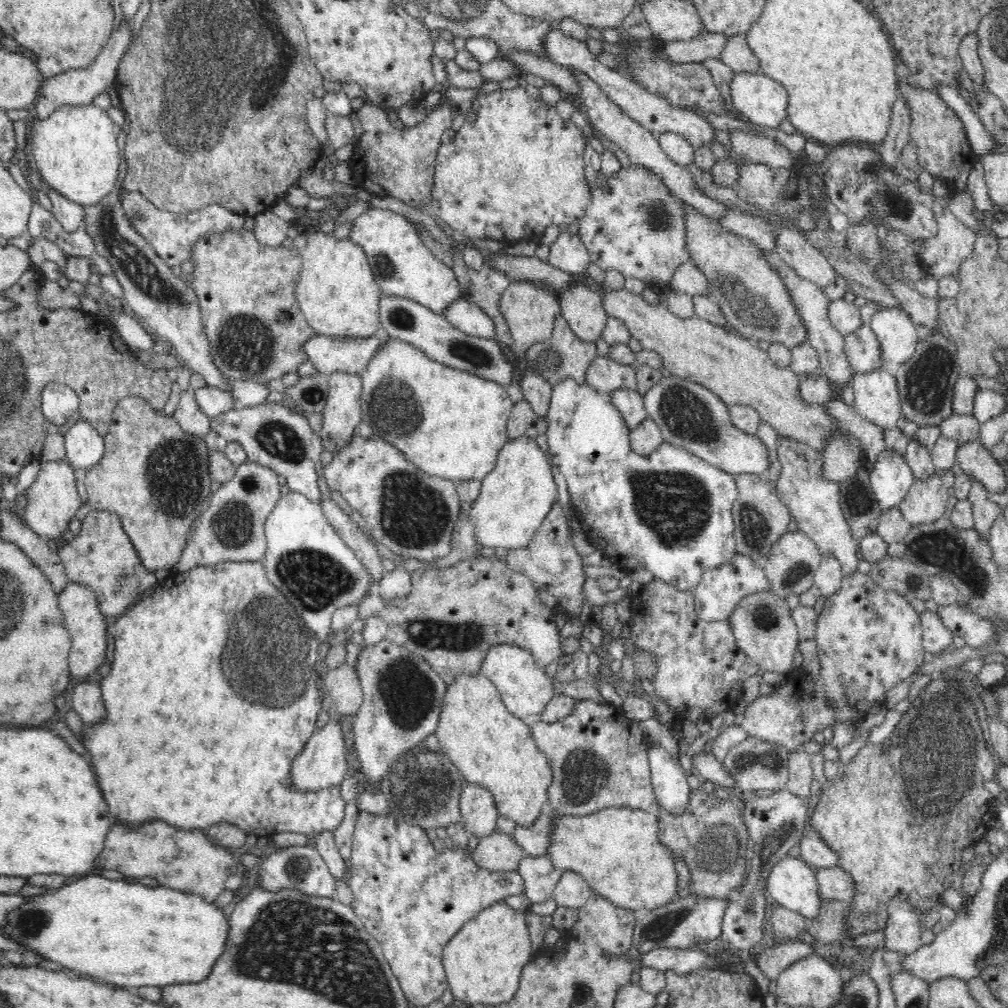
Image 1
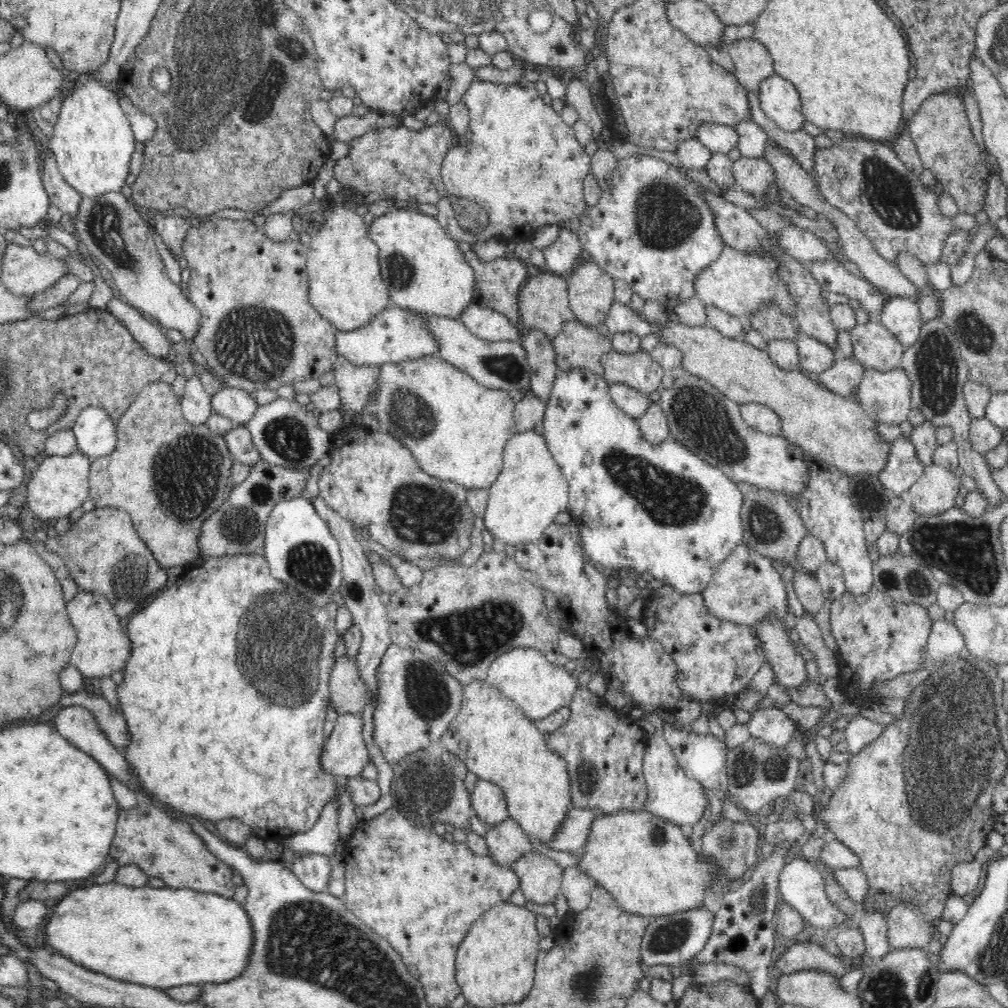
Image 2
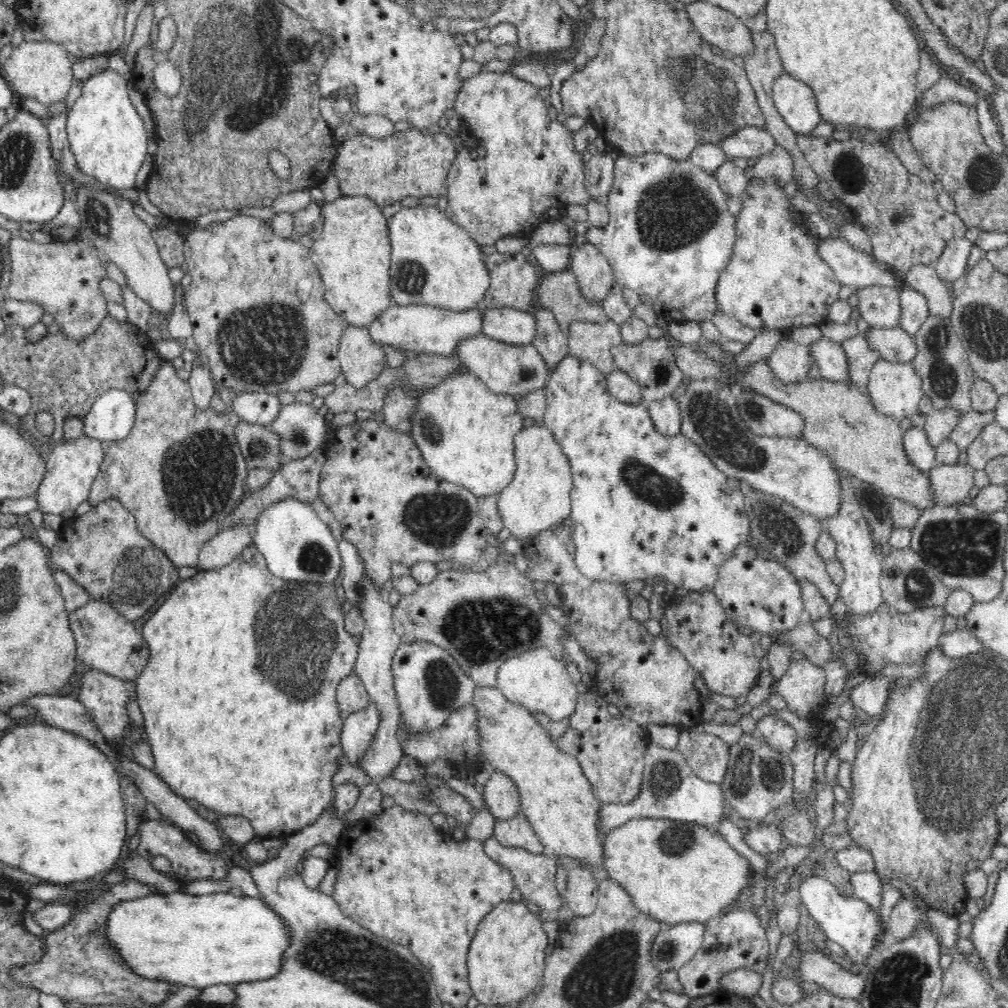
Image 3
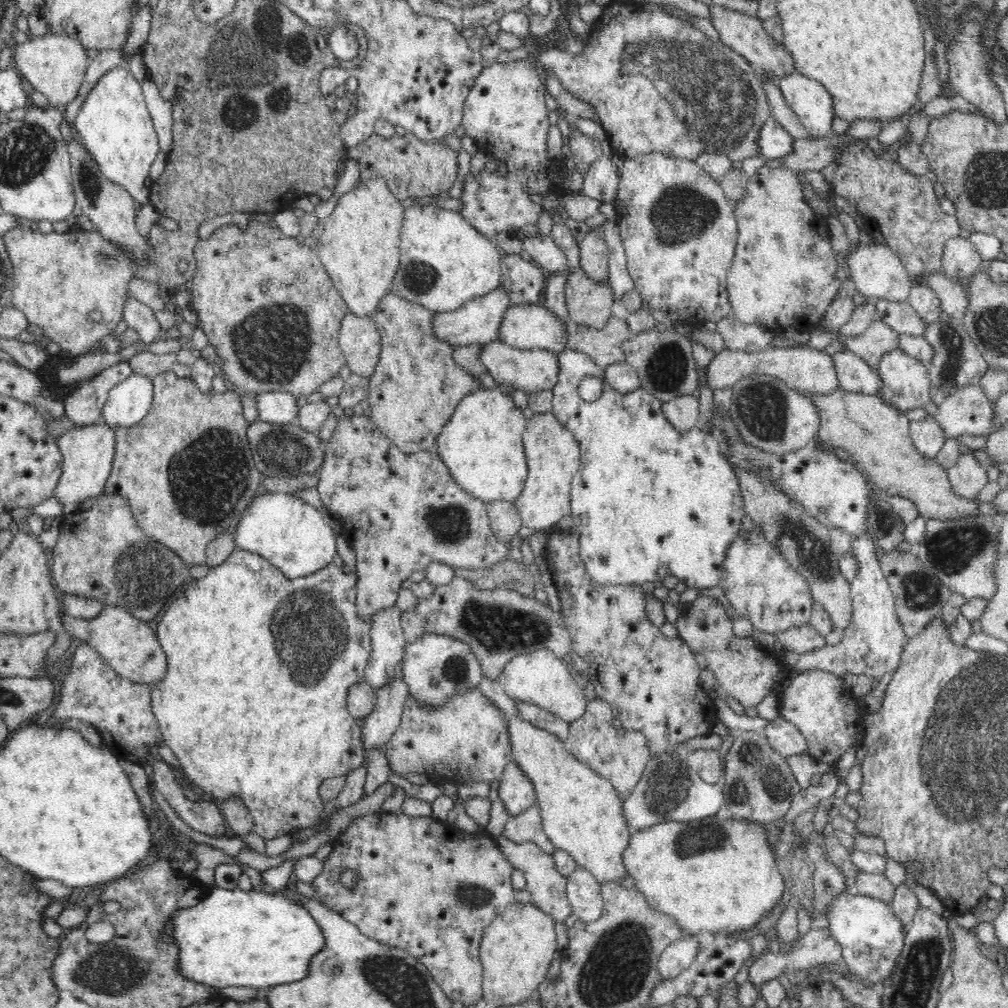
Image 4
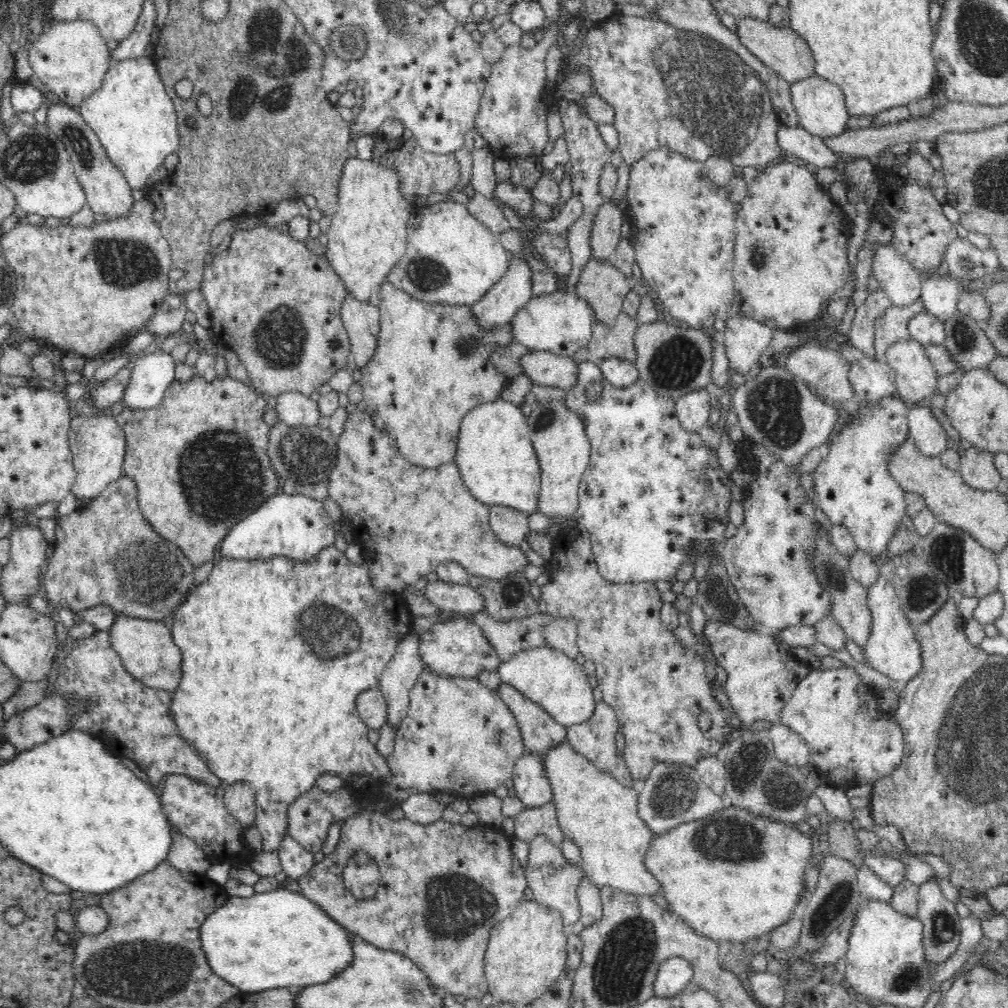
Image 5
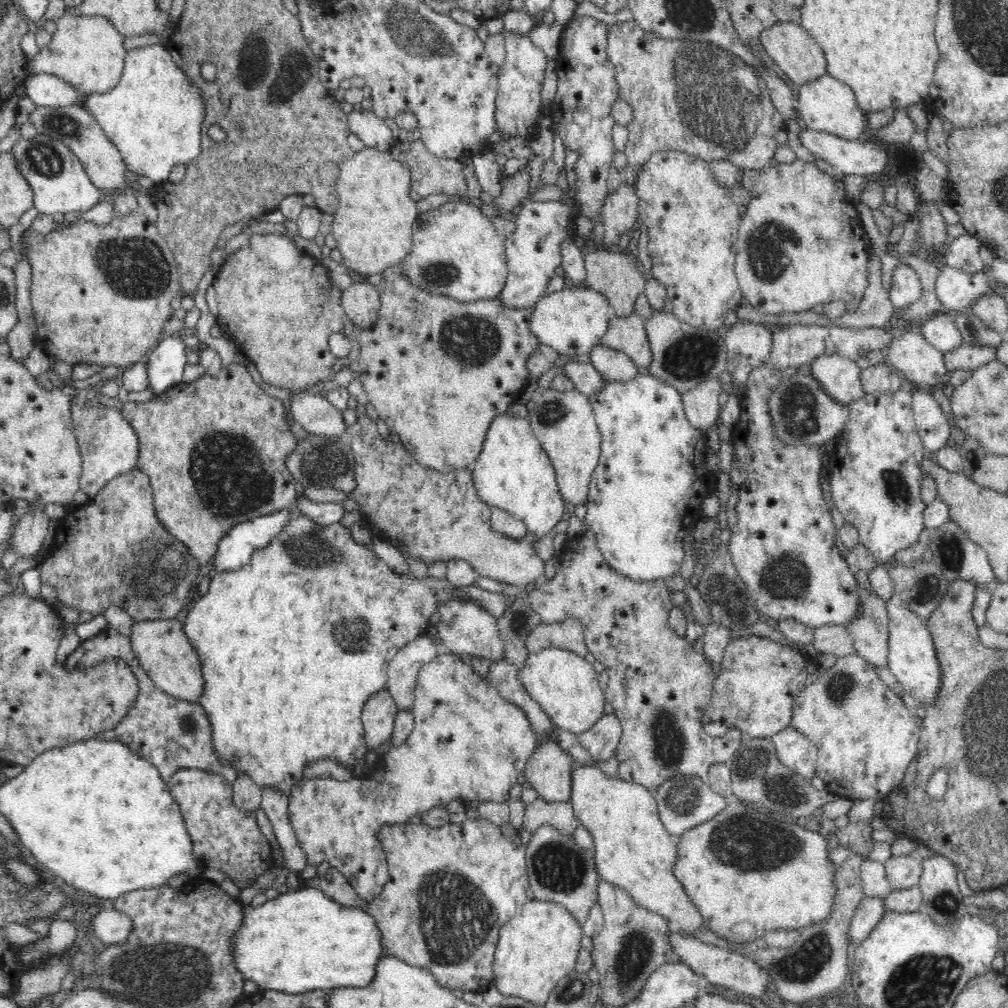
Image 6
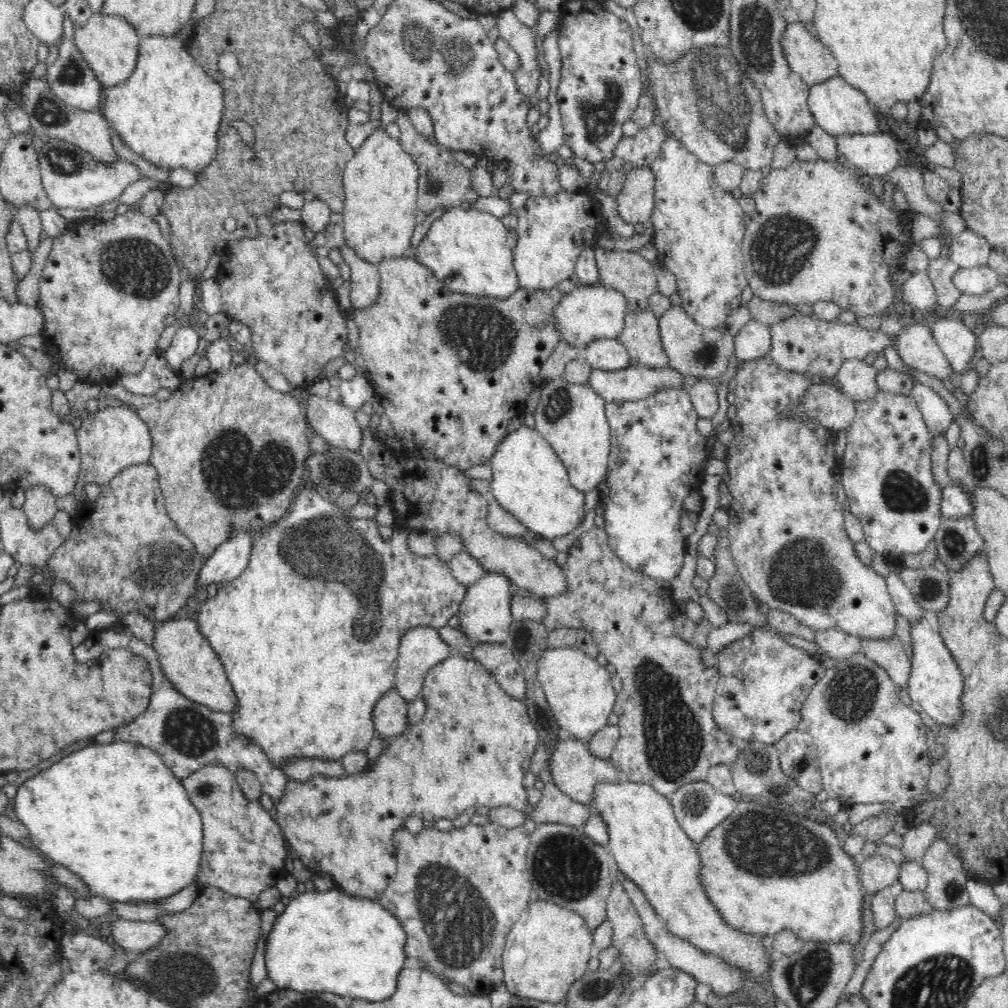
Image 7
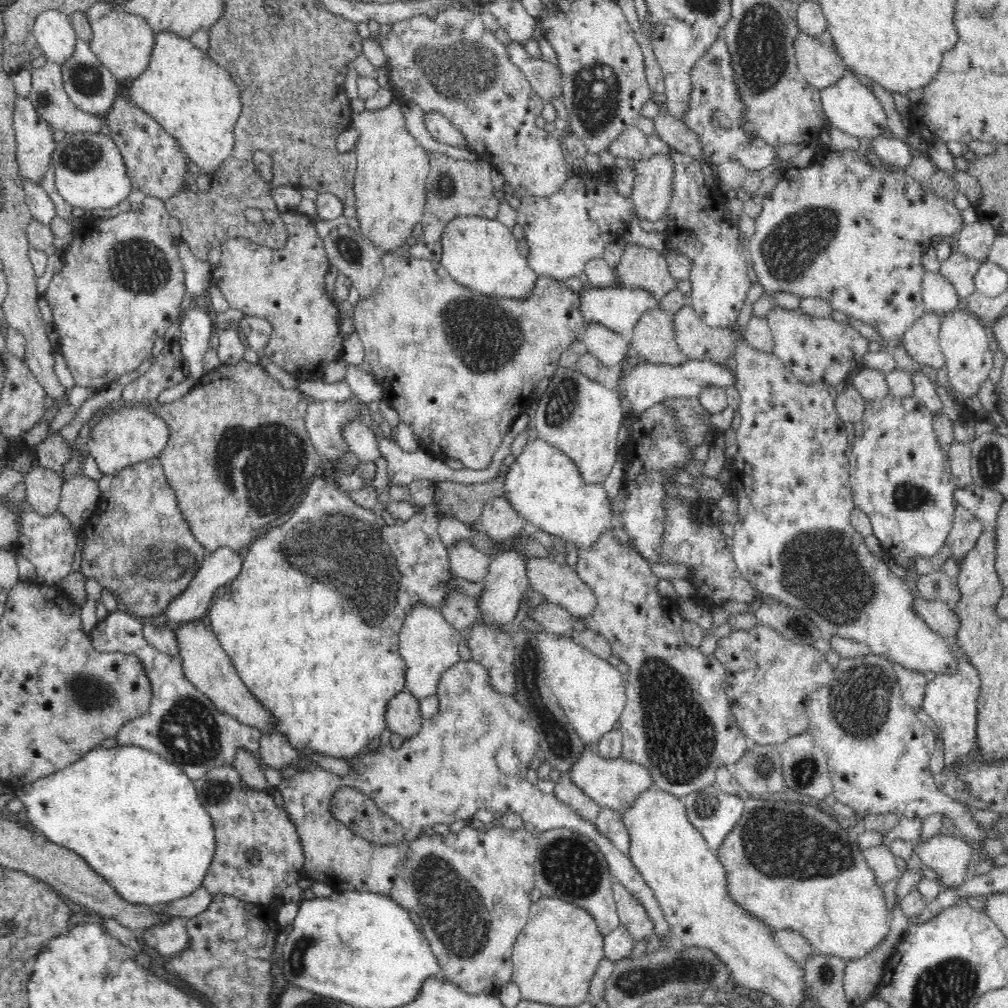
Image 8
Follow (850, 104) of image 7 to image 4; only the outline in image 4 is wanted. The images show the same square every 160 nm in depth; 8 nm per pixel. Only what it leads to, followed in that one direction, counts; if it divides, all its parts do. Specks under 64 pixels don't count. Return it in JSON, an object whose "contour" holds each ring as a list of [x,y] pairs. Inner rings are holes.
{"contour":[[[797,71],[778,80],[778,87],[788,106],[812,137],[826,137],[831,133],[833,118],[832,97],[826,87]]]}

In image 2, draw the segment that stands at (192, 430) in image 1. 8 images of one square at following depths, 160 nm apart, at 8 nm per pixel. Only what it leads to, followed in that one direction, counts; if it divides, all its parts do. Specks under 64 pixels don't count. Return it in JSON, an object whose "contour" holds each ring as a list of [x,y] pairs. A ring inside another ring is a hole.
{"contour":[[[199,371],[186,381],[185,393],[181,399],[181,412],[183,418],[190,425],[207,424],[213,412],[211,395],[206,392],[200,381]]]}

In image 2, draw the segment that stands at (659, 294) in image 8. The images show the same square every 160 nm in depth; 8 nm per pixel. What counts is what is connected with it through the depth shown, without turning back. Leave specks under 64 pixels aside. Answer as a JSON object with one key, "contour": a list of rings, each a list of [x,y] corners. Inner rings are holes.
{"contour":[[[552,272],[540,273],[521,285],[515,296],[518,299],[518,313],[520,313],[519,326],[524,333],[538,329],[553,339],[561,331],[564,322],[576,319],[574,311],[568,305],[568,283],[564,275]]]}

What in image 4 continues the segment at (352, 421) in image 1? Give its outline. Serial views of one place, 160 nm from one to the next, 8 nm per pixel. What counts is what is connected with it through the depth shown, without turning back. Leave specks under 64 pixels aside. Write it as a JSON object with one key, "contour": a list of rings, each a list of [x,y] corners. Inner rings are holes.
{"contour":[[[348,311],[342,317],[339,348],[352,373],[371,376],[380,358],[381,339],[373,316],[358,317]]]}

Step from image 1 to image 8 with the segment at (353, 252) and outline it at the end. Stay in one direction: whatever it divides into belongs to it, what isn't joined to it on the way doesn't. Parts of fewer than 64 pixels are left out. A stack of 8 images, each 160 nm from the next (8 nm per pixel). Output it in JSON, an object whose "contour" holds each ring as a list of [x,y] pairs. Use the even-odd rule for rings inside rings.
{"contour":[[[392,101],[385,107],[374,109],[371,111],[365,110],[358,113],[351,113],[351,126],[359,130],[359,137],[357,138],[357,143],[355,144],[355,156],[357,157],[357,165],[356,170],[354,170],[354,202],[357,211],[356,218],[359,220],[359,229],[358,232],[362,233],[362,237],[366,239],[366,241],[370,241],[374,247],[377,248],[379,252],[383,254],[384,250],[392,250],[398,247],[405,247],[408,242],[411,240],[412,228],[415,224],[420,222],[420,218],[422,218],[425,208],[425,200],[426,200],[426,189],[425,184],[428,178],[428,172],[430,168],[430,157],[428,157],[428,153],[426,149],[424,149],[414,136],[408,132],[406,129],[406,122],[404,121],[404,116],[402,115],[402,110],[400,109],[401,103],[398,101]]]}

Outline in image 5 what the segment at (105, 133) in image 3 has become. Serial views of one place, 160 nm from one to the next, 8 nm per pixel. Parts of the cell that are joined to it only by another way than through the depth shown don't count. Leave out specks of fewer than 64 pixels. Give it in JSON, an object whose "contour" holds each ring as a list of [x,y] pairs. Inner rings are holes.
{"contour":[[[142,55],[132,60],[122,60],[115,63],[107,76],[100,84],[100,88],[92,92],[87,99],[84,99],[76,108],[84,121],[98,135],[98,139],[116,169],[124,175],[128,184],[134,190],[142,190],[144,197],[148,196],[149,179],[152,174],[164,164],[168,154],[174,154],[180,148],[180,134],[178,133],[178,116],[174,109],[174,102],[166,93],[162,83],[161,73],[158,71],[152,55]]]}

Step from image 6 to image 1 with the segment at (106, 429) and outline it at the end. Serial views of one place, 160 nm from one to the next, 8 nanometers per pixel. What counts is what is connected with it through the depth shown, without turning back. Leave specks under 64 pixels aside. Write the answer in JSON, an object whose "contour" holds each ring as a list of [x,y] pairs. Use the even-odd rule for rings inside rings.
{"contour":[[[40,461],[40,471],[35,482],[25,492],[26,507],[20,512],[29,527],[45,541],[62,540],[62,532],[67,530],[68,522],[76,516],[81,500],[76,487],[75,469],[66,461]]]}

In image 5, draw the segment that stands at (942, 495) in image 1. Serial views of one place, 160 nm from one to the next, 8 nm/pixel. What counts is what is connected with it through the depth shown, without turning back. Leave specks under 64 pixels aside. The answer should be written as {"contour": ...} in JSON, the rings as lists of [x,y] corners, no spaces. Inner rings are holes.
{"contour":[[[976,447],[964,450],[960,458],[959,474],[964,483],[975,490],[996,491],[1003,480],[994,465],[993,454]]]}

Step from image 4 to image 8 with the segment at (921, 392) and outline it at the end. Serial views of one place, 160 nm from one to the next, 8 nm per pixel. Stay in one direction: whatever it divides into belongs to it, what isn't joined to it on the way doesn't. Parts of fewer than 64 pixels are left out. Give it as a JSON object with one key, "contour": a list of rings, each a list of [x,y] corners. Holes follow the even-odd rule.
{"contour":[[[934,311],[926,312],[904,332],[902,344],[920,365],[936,369],[945,365],[945,356],[939,345],[941,317],[941,314]]]}

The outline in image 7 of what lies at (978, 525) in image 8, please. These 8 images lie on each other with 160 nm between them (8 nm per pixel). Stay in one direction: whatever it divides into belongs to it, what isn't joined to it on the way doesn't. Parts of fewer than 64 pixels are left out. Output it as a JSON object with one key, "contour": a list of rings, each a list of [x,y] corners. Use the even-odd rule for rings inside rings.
{"contour":[[[969,515],[944,518],[934,541],[938,548],[938,558],[951,573],[962,570],[976,554],[985,550],[985,542]]]}

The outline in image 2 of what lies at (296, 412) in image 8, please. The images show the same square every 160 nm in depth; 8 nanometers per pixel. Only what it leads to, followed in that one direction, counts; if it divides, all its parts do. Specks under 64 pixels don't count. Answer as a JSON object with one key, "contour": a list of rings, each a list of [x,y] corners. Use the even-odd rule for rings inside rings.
{"contour":[[[156,381],[148,383],[139,391],[136,400],[130,404],[126,411],[122,412],[117,419],[117,446],[110,454],[105,454],[101,457],[96,457],[92,460],[91,470],[89,473],[89,498],[95,503],[96,507],[116,507],[126,511],[132,519],[132,524],[135,526],[140,539],[152,551],[152,555],[158,561],[158,565],[163,569],[172,566],[181,565],[182,567],[190,567],[192,560],[198,557],[199,537],[201,536],[200,526],[208,520],[208,516],[220,508],[222,502],[228,498],[231,488],[232,466],[234,460],[232,455],[228,453],[228,446],[225,439],[220,434],[214,434],[207,424],[190,425],[184,418],[181,412],[181,399],[174,393],[174,388],[170,383],[164,381]]]}

